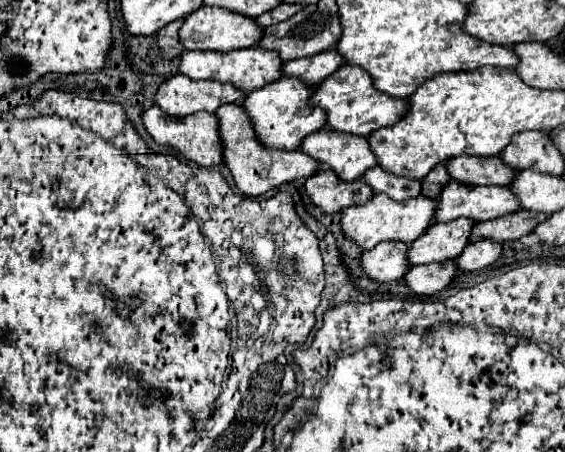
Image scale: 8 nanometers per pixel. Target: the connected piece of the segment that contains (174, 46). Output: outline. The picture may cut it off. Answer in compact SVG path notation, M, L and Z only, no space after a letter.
M182 19L172 21L172 23L168 23L164 29L160 29L158 35L156 35L160 53L162 53L162 57L166 57L166 59L174 59L174 57L182 55L182 51L184 51L184 47L180 45L180 39L178 39L178 29L180 29L180 25L182 25Z

